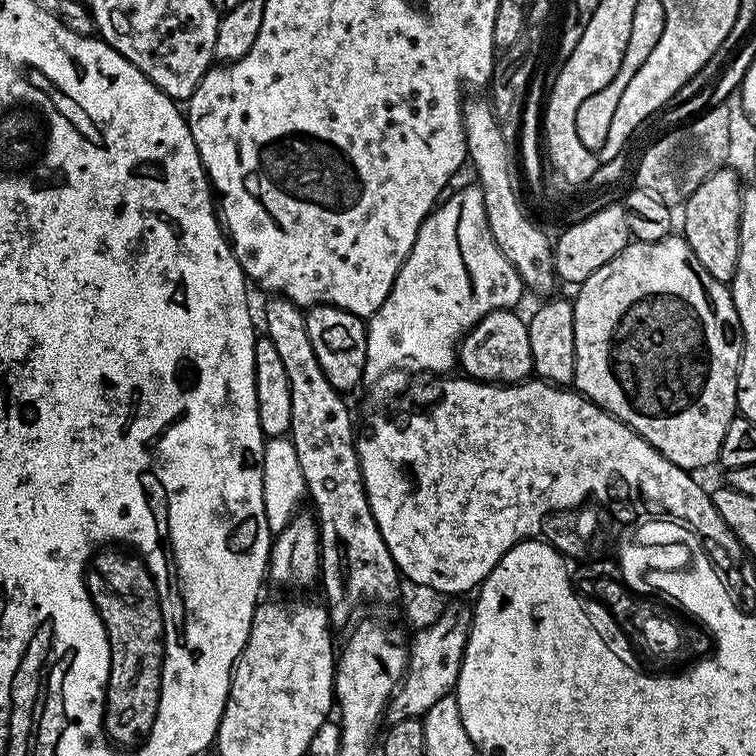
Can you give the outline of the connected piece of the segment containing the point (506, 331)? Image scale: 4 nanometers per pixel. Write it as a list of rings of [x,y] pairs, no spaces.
[[[500,308],[496,312],[486,314],[486,318],[482,318],[473,326],[467,334],[463,336],[458,345],[458,368],[461,373],[469,380],[481,380],[483,384],[519,384],[533,375],[532,355],[530,354],[530,334],[528,333],[528,325],[525,317],[519,316],[519,311]]]

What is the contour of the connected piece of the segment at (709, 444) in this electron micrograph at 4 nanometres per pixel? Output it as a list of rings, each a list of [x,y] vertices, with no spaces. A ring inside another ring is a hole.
[[[673,234],[662,238],[658,242],[642,242],[637,240],[629,242],[622,251],[606,266],[594,270],[590,278],[586,278],[584,283],[579,285],[577,296],[574,296],[572,313],[574,314],[574,346],[576,347],[576,379],[574,381],[575,391],[587,400],[603,408],[612,416],[618,417],[626,426],[630,426],[658,454],[662,454],[674,466],[697,470],[696,468],[708,468],[715,465],[720,459],[722,450],[722,438],[726,438],[726,430],[730,430],[730,422],[738,414],[736,407],[736,375],[740,369],[740,356],[744,353],[744,336],[740,332],[740,319],[738,310],[732,301],[732,294],[729,285],[718,282],[694,258],[690,246],[684,241],[683,235]]]

